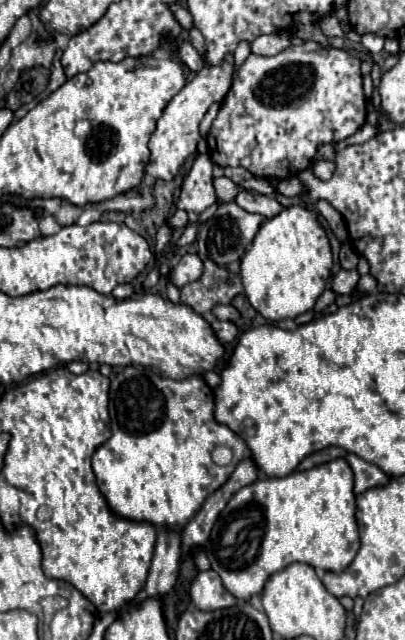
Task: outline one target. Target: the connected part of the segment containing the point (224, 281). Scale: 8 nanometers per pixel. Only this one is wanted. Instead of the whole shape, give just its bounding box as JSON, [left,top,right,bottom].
[181,259,243,315]

